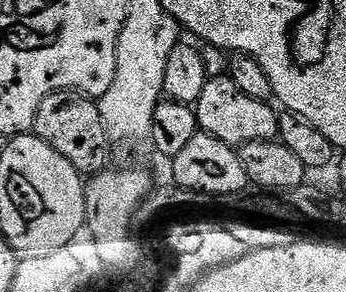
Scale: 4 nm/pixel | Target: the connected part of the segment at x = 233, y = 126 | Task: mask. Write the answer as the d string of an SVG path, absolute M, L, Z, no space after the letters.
M228 74L211 75L207 79L204 91L200 93L196 105L196 115L199 129L205 135L231 146L241 146L248 142L260 142L261 140L274 140L278 135L279 113L273 112L270 106L263 101L248 98L248 94L239 90L236 82L232 82L232 78Z

